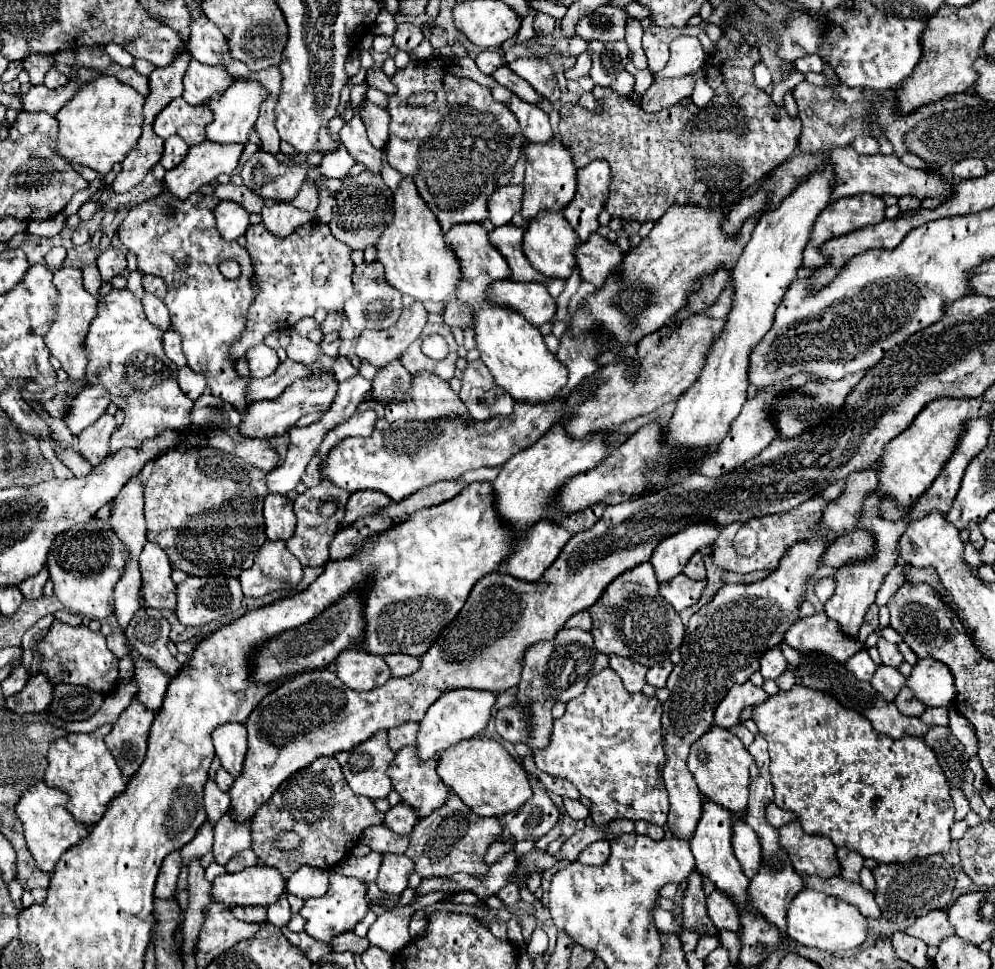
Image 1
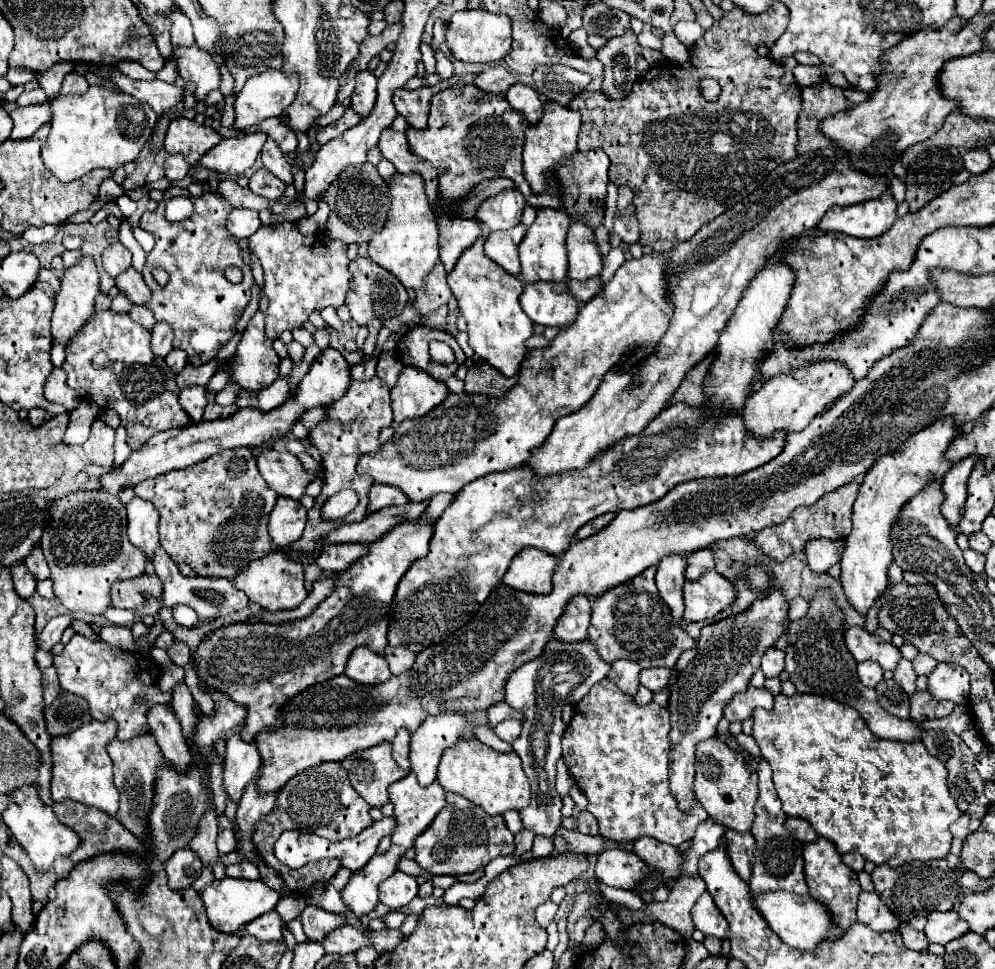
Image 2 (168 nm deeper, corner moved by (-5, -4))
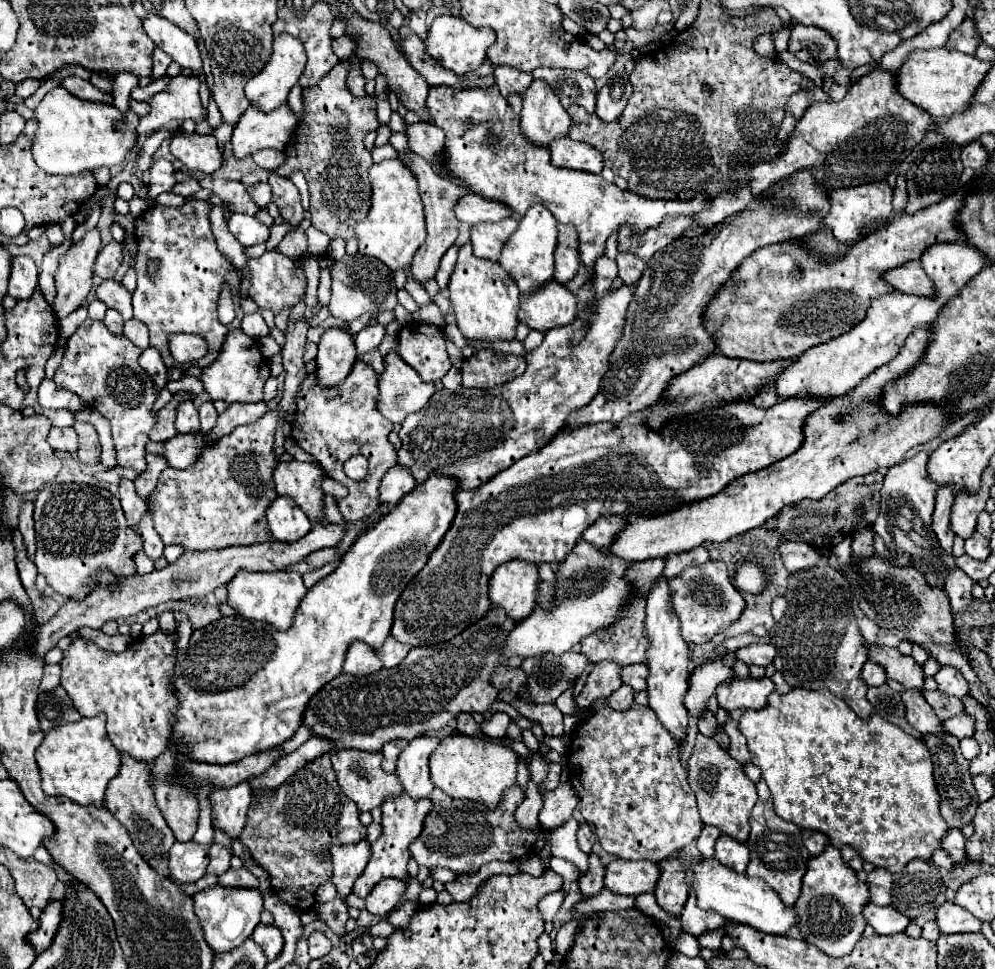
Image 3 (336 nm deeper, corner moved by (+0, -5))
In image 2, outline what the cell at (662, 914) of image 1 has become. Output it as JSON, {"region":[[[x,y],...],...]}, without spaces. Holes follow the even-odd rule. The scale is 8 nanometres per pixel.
{"region":[[[599,882],[599,889],[609,901],[628,907],[632,910],[642,909],[646,903],[637,894],[631,892],[630,890],[617,889],[605,885],[603,882]]]}

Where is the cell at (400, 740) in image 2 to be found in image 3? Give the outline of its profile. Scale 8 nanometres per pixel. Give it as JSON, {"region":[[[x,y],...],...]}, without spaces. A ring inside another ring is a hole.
{"region":[[[391,740],[387,746],[383,746],[383,764],[381,766],[385,772],[395,772],[397,756],[405,746],[407,746],[407,742],[403,742],[403,740]]]}

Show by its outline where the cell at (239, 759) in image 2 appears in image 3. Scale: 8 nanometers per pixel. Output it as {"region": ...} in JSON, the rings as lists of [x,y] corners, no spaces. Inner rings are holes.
{"region":[[[239,782],[231,788],[215,788],[211,792],[213,802],[213,826],[227,832],[227,836],[237,838],[245,826],[247,810],[251,804],[251,788],[247,782]]]}

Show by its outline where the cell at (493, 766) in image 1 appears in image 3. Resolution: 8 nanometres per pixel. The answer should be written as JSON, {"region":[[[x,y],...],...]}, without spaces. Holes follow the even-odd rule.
{"region":[[[465,734],[447,736],[441,740],[437,750],[429,758],[431,782],[441,788],[451,798],[467,798],[473,802],[483,802],[487,808],[495,810],[503,798],[503,792],[517,784],[517,764],[519,758],[513,748],[469,738]]]}

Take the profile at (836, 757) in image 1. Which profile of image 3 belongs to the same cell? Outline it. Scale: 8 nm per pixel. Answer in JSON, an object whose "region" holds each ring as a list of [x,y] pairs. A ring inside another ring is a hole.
{"region":[[[795,688],[791,690],[789,694],[777,694],[773,692],[769,696],[769,702],[763,710],[745,710],[741,720],[739,720],[739,730],[743,732],[743,736],[747,738],[747,746],[749,746],[749,752],[751,752],[751,762],[755,766],[761,768],[761,776],[765,778],[769,790],[771,790],[771,798],[773,798],[773,804],[775,804],[775,812],[787,820],[787,822],[793,822],[797,824],[799,828],[809,828],[809,830],[819,830],[823,834],[829,836],[829,842],[835,846],[835,848],[843,848],[845,844],[849,844],[851,848],[855,848],[859,852],[859,856],[865,860],[865,862],[871,862],[873,866],[877,868],[885,868],[889,872],[899,872],[907,866],[907,862],[915,860],[915,858],[923,858],[923,860],[931,860],[933,852],[937,848],[941,848],[941,840],[943,836],[947,834],[949,826],[947,822],[943,820],[941,816],[941,810],[939,810],[939,804],[941,804],[941,798],[939,798],[939,792],[937,792],[937,786],[935,786],[935,780],[933,780],[933,764],[931,764],[931,758],[929,758],[929,750],[927,746],[913,738],[911,734],[905,734],[899,726],[883,720],[881,716],[871,716],[867,720],[859,718],[849,706],[845,700],[837,698],[835,694],[831,694],[829,690],[819,690],[819,692],[813,692],[813,690],[803,690],[803,688]]]}

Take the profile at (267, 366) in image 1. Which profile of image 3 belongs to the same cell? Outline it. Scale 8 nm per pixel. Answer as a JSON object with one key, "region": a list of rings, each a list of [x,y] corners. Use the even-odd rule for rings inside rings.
{"region":[[[241,328],[227,334],[223,342],[223,350],[213,364],[203,368],[201,382],[211,396],[211,400],[225,402],[259,402],[263,400],[263,384],[269,378],[269,364],[259,350],[259,342],[247,336]]]}

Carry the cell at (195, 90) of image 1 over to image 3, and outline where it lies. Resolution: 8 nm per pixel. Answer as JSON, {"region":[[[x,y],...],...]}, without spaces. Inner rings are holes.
{"region":[[[149,14],[143,18],[145,32],[151,36],[151,40],[173,58],[181,68],[191,68],[195,74],[201,72],[201,54],[195,44],[195,40],[183,32],[179,26],[169,22],[167,18],[161,18],[157,14]]]}

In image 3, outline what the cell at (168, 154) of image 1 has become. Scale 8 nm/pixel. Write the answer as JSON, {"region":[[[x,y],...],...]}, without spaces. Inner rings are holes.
{"region":[[[155,160],[151,166],[149,180],[148,207],[155,205],[155,199],[161,192],[171,192],[175,186],[175,166],[169,160]]]}

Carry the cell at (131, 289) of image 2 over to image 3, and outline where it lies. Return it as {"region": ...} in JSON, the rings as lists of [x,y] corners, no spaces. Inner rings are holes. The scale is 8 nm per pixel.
{"region":[[[103,280],[103,284],[97,288],[97,298],[107,304],[107,308],[117,310],[125,320],[133,316],[131,306],[131,292],[117,280]]]}

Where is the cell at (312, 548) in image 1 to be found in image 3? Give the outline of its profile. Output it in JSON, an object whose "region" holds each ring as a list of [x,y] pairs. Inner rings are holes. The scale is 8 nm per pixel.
{"region":[[[357,360],[343,384],[333,386],[331,390],[323,390],[321,386],[317,386],[315,376],[309,374],[303,382],[303,388],[299,390],[293,438],[305,452],[315,456],[315,460],[329,478],[349,488],[349,496],[337,500],[337,508],[343,514],[345,522],[363,520],[367,518],[367,514],[373,514],[379,508],[377,486],[383,474],[397,464],[397,450],[387,440],[389,432],[393,430],[393,424],[387,422],[387,418],[383,418],[377,410],[377,380],[379,376],[375,374],[375,370],[371,370],[371,366],[367,366],[365,362]],[[355,454],[363,454],[369,458],[369,472],[367,478],[361,482],[347,478],[343,472],[345,460],[349,460]]]}

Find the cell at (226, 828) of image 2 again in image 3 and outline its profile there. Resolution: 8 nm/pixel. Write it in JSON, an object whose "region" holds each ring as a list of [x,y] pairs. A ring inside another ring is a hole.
{"region":[[[211,844],[207,874],[215,874],[215,876],[223,874],[229,868],[229,860],[231,860],[231,852],[223,844]]]}

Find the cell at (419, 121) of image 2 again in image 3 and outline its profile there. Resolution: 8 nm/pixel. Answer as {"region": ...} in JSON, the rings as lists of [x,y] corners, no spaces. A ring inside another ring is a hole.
{"region":[[[415,122],[409,124],[407,130],[407,140],[409,140],[409,148],[415,150],[415,154],[423,154],[423,158],[427,158],[433,164],[433,170],[441,176],[445,176],[439,154],[443,150],[445,144],[445,134],[441,128],[435,128],[429,122]]]}

